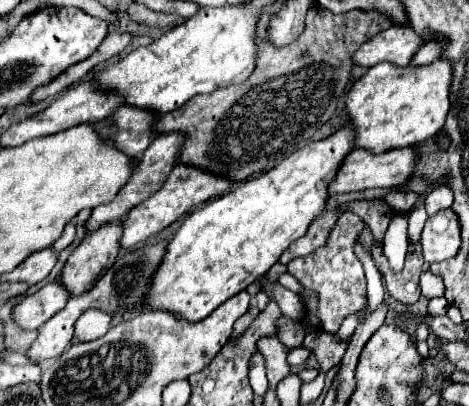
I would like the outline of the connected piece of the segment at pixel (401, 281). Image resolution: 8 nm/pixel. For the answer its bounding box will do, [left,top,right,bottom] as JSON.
[383,244,423,302]

